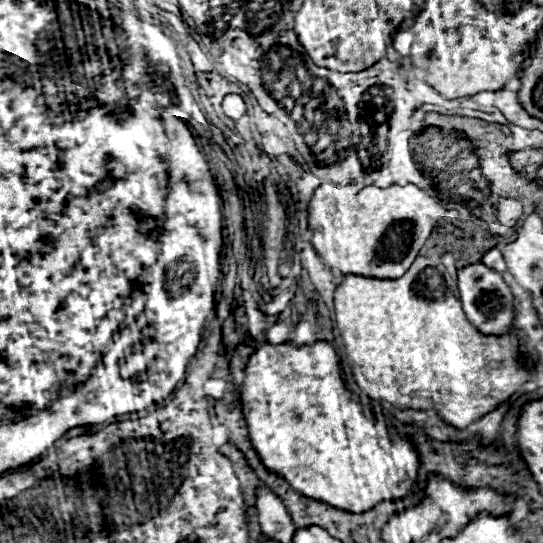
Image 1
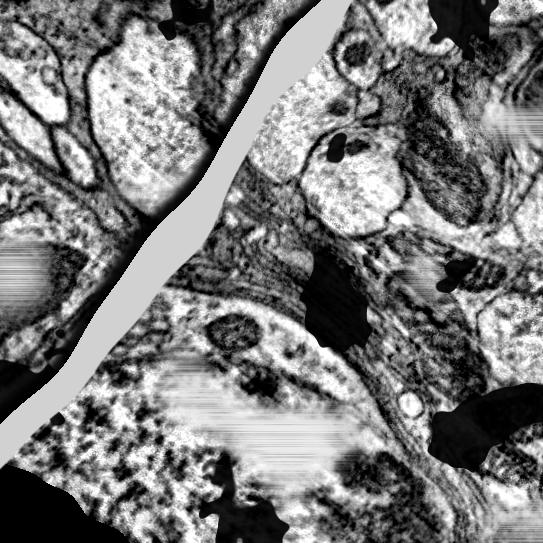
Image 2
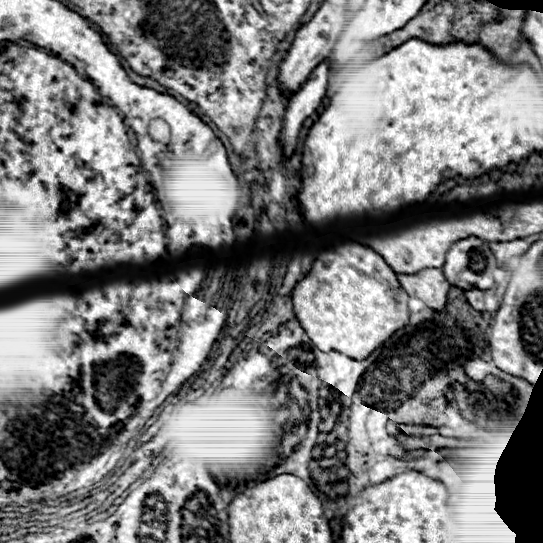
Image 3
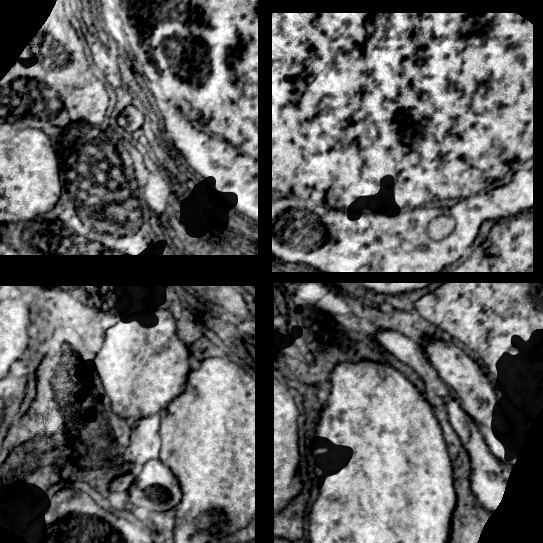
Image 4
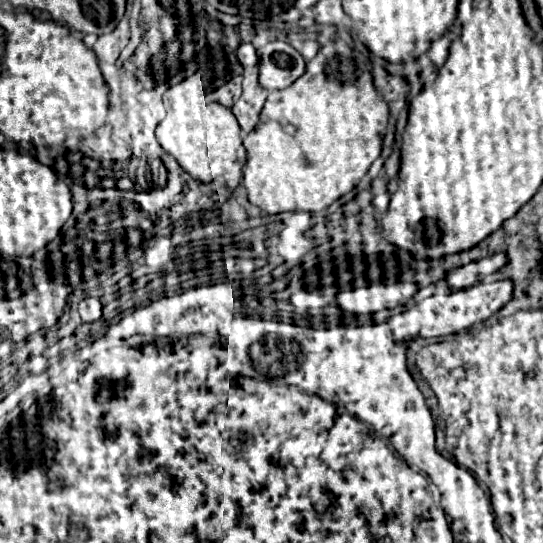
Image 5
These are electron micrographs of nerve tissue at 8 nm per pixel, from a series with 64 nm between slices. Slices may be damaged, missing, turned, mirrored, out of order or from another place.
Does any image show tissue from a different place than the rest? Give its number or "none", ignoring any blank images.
none

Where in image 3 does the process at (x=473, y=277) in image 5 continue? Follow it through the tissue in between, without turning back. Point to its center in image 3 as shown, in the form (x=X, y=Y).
(x=383, y=11)

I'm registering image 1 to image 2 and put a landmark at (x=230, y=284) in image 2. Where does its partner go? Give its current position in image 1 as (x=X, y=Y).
(x=224, y=305)

